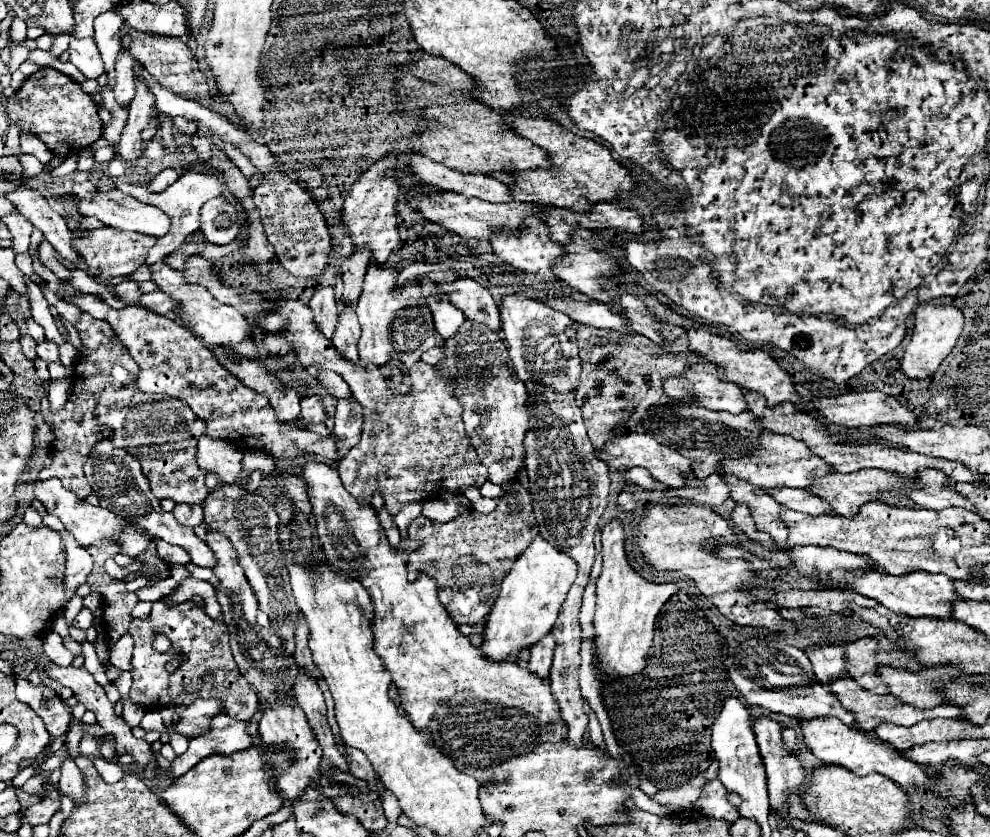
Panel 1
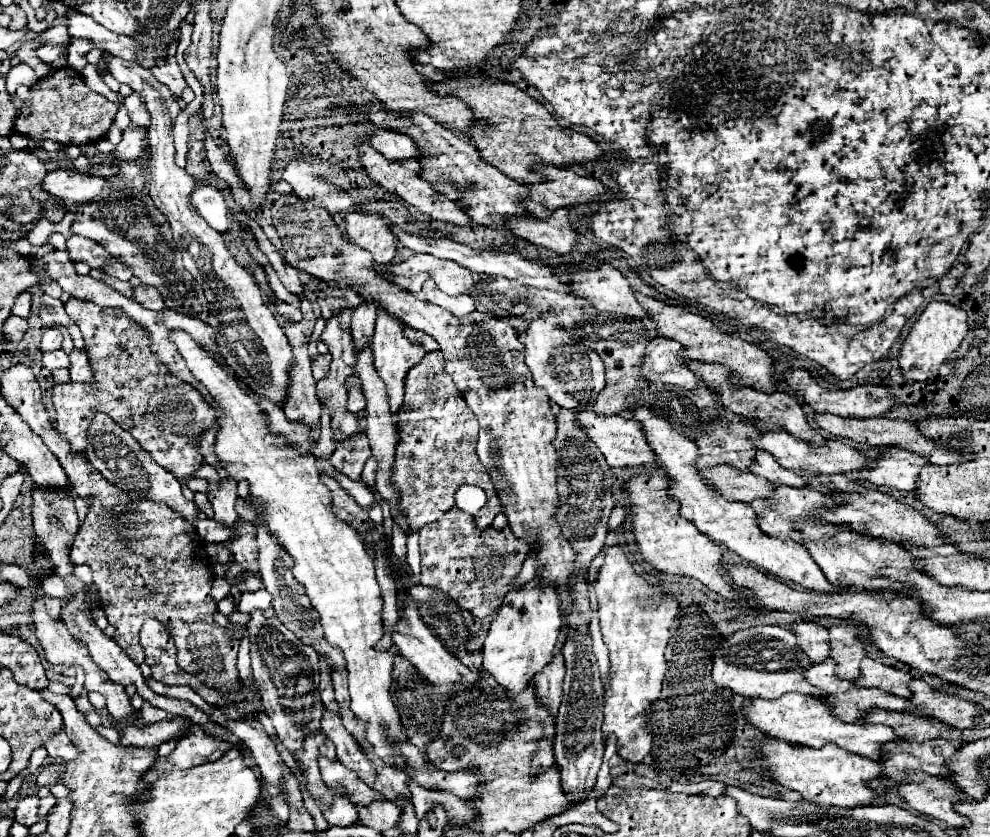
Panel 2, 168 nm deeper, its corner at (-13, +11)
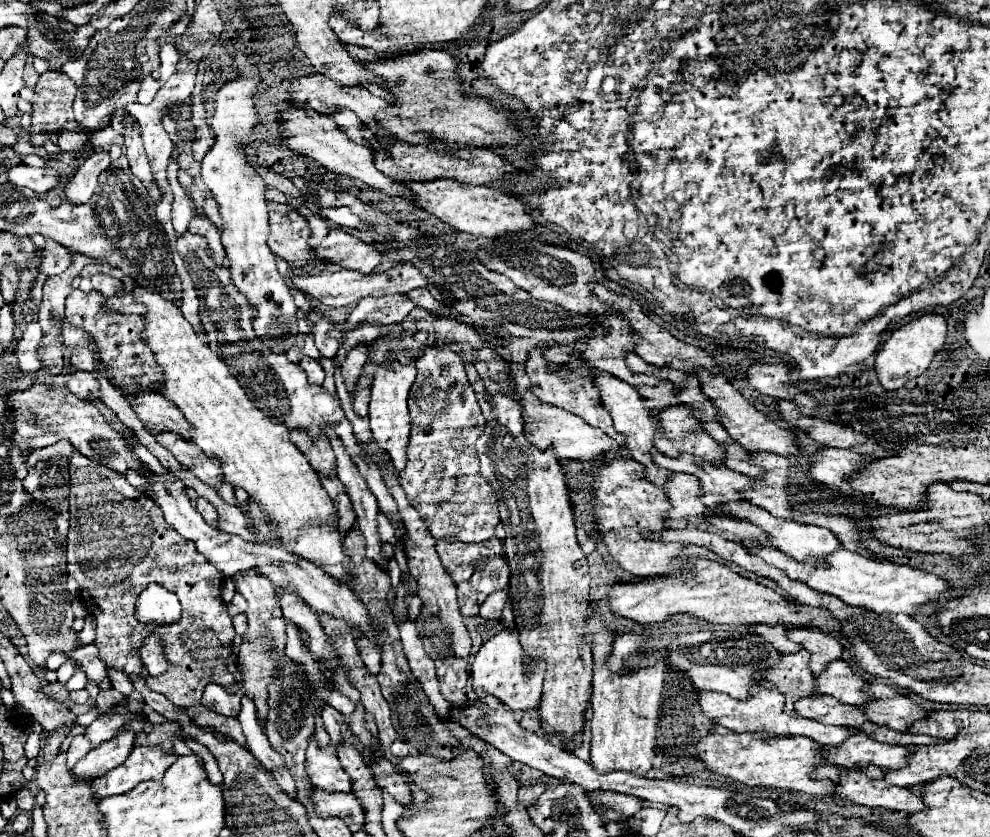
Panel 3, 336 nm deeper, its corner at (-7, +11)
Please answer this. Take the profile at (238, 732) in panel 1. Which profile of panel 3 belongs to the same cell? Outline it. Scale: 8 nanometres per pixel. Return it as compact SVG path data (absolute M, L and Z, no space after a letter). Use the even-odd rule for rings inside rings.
M137 746L121 766L95 780L93 792L97 798L123 794L127 790L133 790L143 780L161 778L169 764L175 760L177 754L167 752L161 746Z

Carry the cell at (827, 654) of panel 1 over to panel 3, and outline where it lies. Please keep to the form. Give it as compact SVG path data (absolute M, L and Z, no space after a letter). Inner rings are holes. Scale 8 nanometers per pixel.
M757 624L757 626L751 626L749 632L755 632L755 634L761 634L767 642L771 642L781 654L791 654L791 652L799 652L801 646L787 640L787 634L789 630L785 626L765 626L765 624Z

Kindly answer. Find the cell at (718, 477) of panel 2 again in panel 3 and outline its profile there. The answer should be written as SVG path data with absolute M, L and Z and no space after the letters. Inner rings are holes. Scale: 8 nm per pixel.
M671 474L671 480L667 482L665 494L671 502L671 510L667 512L667 518L687 518L687 516L701 516L703 514L703 502L701 502L701 482L693 474Z

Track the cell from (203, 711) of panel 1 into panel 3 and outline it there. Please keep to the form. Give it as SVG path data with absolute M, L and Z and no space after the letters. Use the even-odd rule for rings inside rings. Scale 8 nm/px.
M119 732L111 740L97 748L91 748L73 768L73 774L81 780L95 780L107 774L111 768L123 764L135 746L135 732Z

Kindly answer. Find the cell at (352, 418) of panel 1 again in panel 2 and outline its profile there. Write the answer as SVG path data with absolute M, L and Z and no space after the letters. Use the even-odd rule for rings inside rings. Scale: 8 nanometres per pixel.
M359 432L353 438L355 438L355 442L351 442L351 438L349 438L347 442L341 442L337 446L335 454L331 456L331 466L337 472L349 476L351 480L359 480L363 464L371 456L371 452L369 452L369 440L363 432Z

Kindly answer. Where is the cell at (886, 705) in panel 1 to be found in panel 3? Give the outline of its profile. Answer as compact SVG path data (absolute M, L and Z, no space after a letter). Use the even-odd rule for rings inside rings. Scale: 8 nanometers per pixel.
M801 650L797 654L783 654L775 668L763 672L761 680L771 682L785 694L785 712L797 716L795 700L805 696L815 696L815 676L809 670L809 652Z

